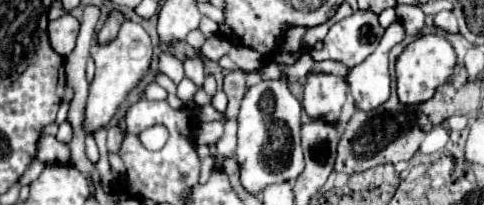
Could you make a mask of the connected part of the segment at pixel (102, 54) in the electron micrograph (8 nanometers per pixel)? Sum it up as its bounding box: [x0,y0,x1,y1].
[86,21,152,131]

